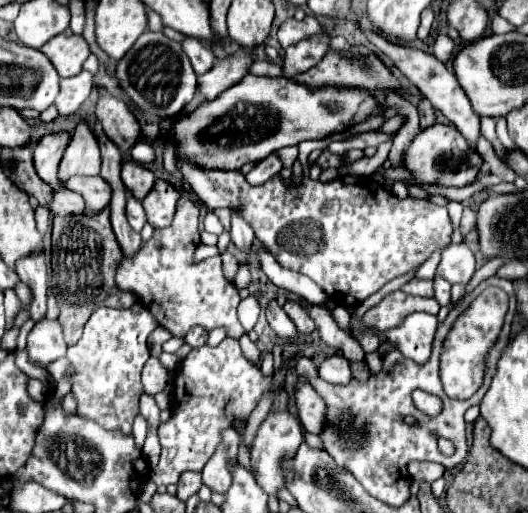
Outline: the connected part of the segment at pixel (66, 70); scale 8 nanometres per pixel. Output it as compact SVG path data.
M67 28L65 32L47 40L41 46L41 52L51 60L51 64L55 66L61 78L69 78L83 70L83 62L87 58L89 44L85 42L85 38L71 34L71 30Z

